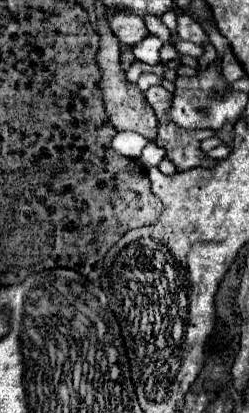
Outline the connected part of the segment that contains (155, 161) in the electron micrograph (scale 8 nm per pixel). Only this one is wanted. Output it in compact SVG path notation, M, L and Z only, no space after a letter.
M149 143L149 145L143 149L143 153L141 153L141 157L139 157L139 163L143 163L143 167L159 165L159 161L161 161L163 157L165 157L165 149L159 147L159 145L155 145L155 143Z

